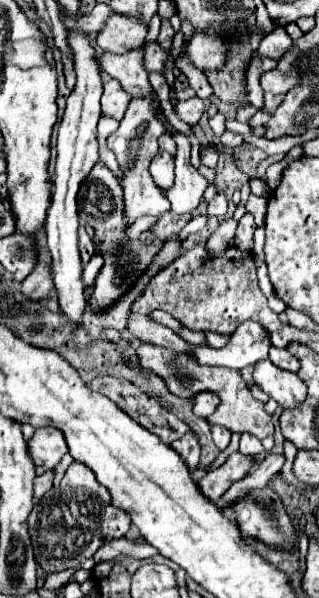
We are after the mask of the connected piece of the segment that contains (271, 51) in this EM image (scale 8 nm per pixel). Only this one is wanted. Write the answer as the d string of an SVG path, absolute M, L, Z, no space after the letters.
M276 28L274 32L270 32L268 36L262 38L258 50L254 56L260 56L260 58L282 58L288 50L292 48L292 38L288 36L288 32L284 28Z

